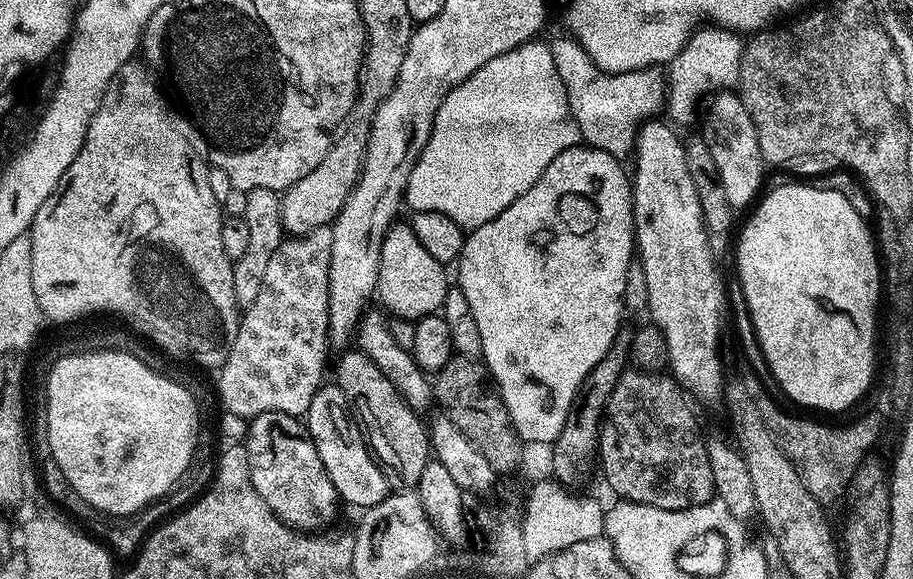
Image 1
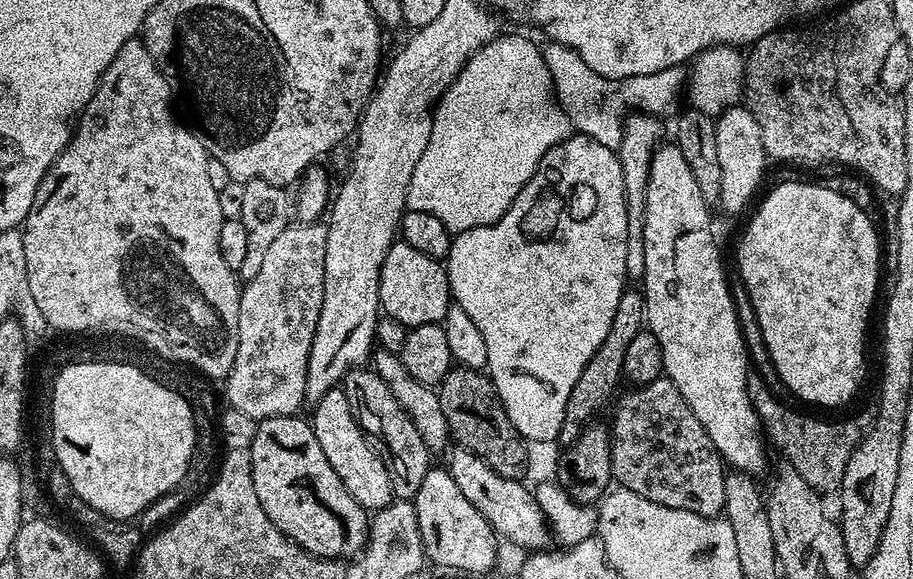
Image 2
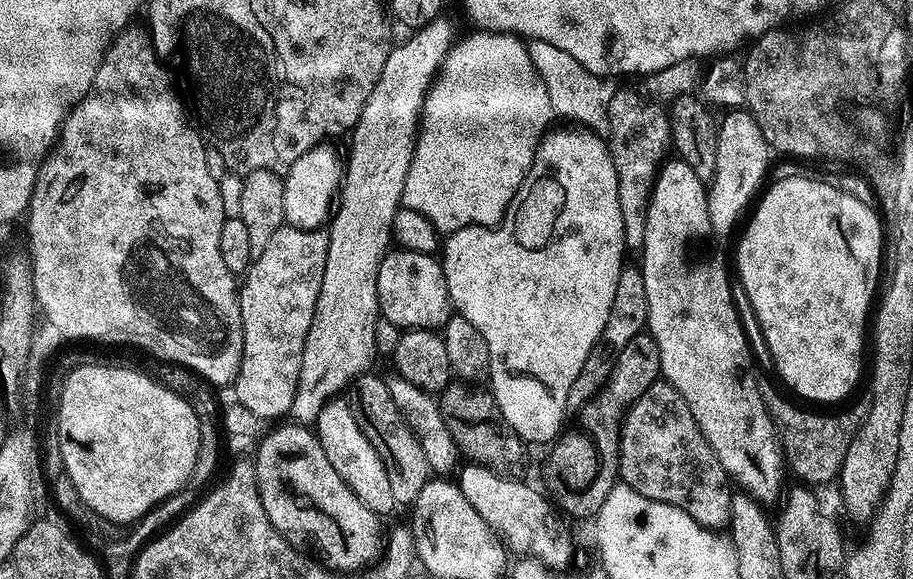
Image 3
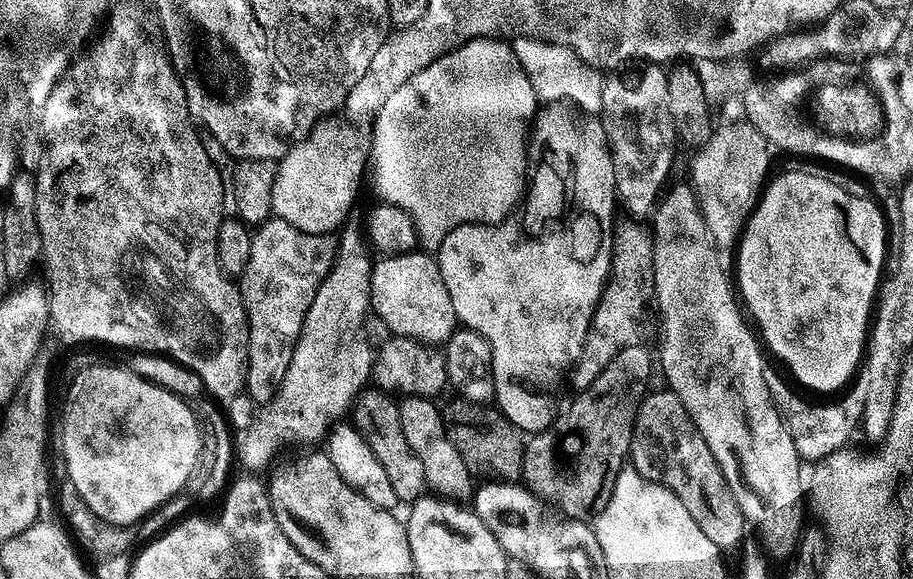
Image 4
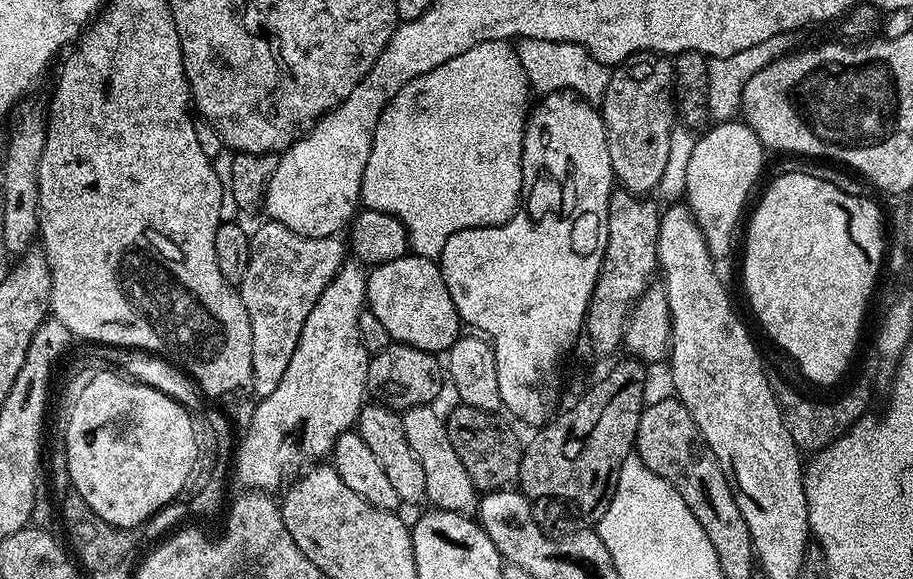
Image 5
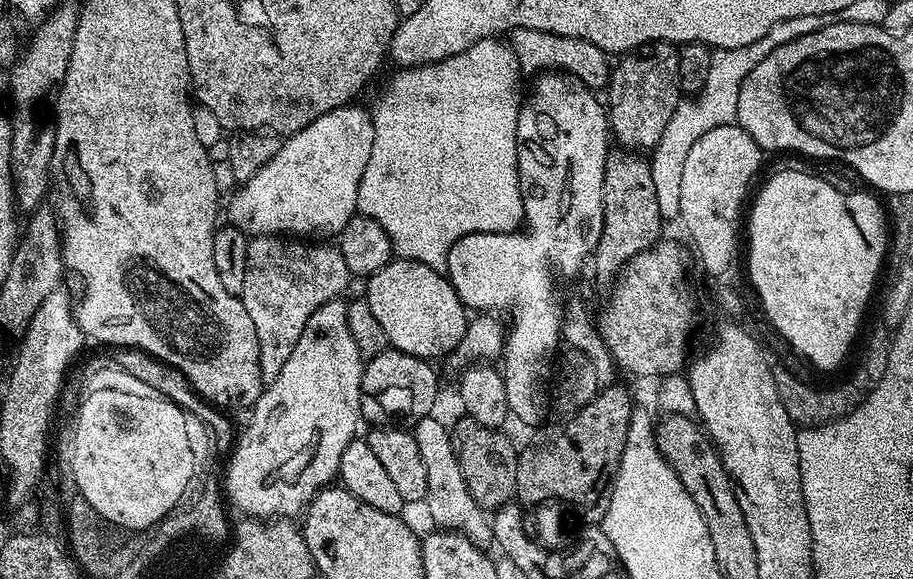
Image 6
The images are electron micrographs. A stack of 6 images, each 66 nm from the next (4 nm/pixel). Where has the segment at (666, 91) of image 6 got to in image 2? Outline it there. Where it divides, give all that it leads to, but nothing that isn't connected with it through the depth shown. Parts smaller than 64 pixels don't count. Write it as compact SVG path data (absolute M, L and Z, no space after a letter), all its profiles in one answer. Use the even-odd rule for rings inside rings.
M633 111L633 116L625 115L622 120L621 144L615 151L622 166L622 186L626 194L627 238L626 238L626 270L628 280L643 281L645 276L645 206L646 190L650 182L650 162L661 143L664 128L661 117L649 115L645 111Z

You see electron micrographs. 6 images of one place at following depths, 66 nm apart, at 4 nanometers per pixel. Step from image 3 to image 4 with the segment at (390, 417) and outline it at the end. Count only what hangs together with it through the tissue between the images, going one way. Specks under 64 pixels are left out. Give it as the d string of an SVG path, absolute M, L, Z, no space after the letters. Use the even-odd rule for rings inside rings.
M368 386L352 401L350 420L356 425L362 438L366 438L378 462L382 462L386 475L390 477L390 483L394 485L397 501L411 502L425 495L426 470L422 470L422 461L418 458L418 454L414 454L414 450L410 450L410 442L406 442L406 434L402 434L402 418L398 418L399 409L399 403L383 388Z

